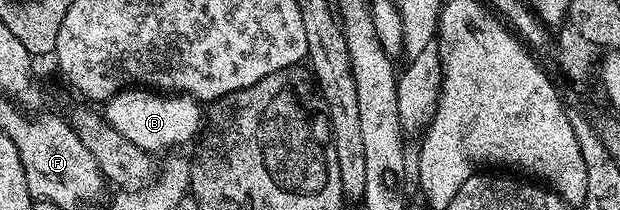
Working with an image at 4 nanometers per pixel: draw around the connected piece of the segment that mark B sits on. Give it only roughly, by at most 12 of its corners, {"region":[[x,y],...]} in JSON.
{"region":[[125,89],[110,125],[143,151],[202,134],[190,95]]}

